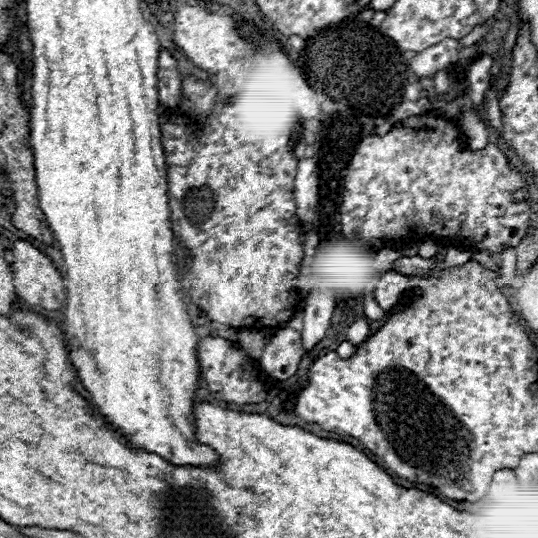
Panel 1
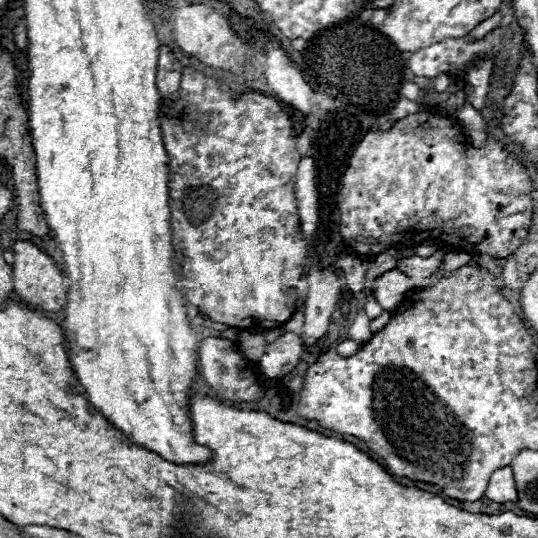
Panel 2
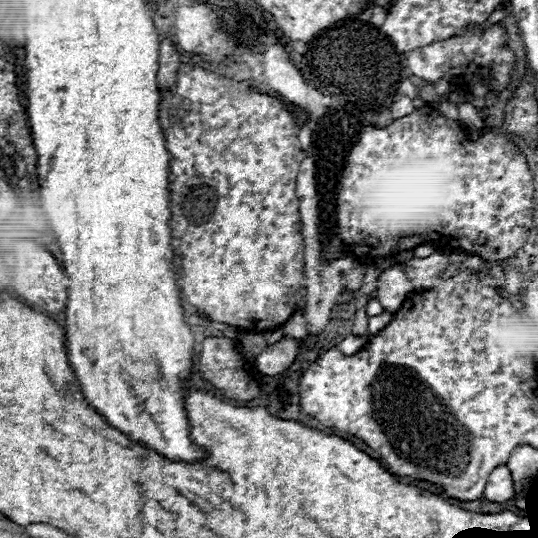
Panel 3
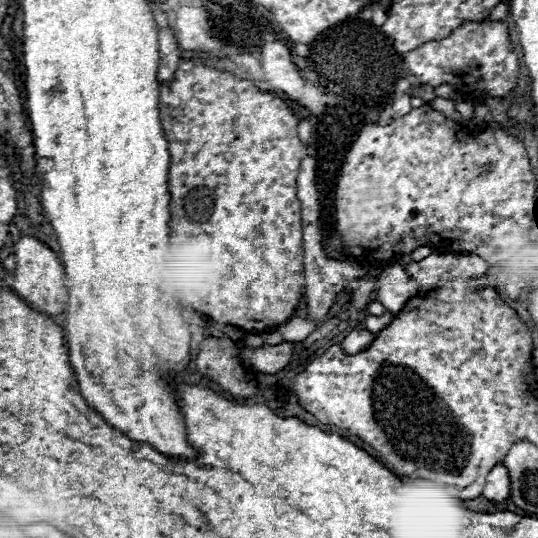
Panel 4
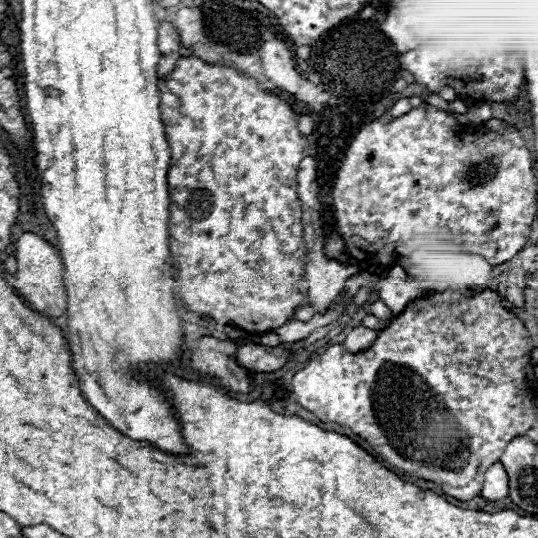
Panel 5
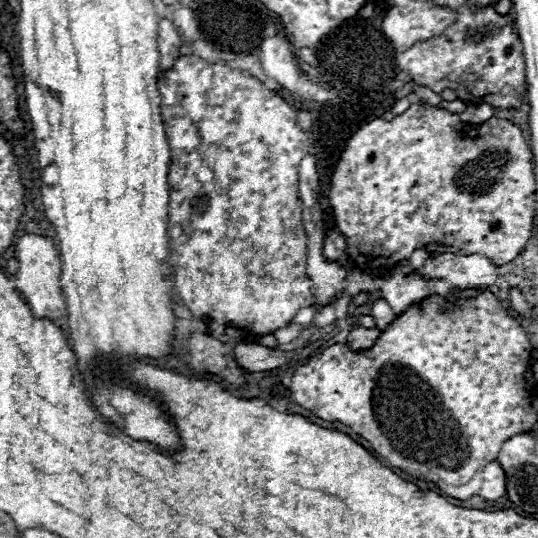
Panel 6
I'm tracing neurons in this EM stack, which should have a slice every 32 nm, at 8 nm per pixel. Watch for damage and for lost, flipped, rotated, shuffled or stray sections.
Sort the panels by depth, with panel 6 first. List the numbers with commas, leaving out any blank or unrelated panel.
6, 5, 4, 3, 2, 1

